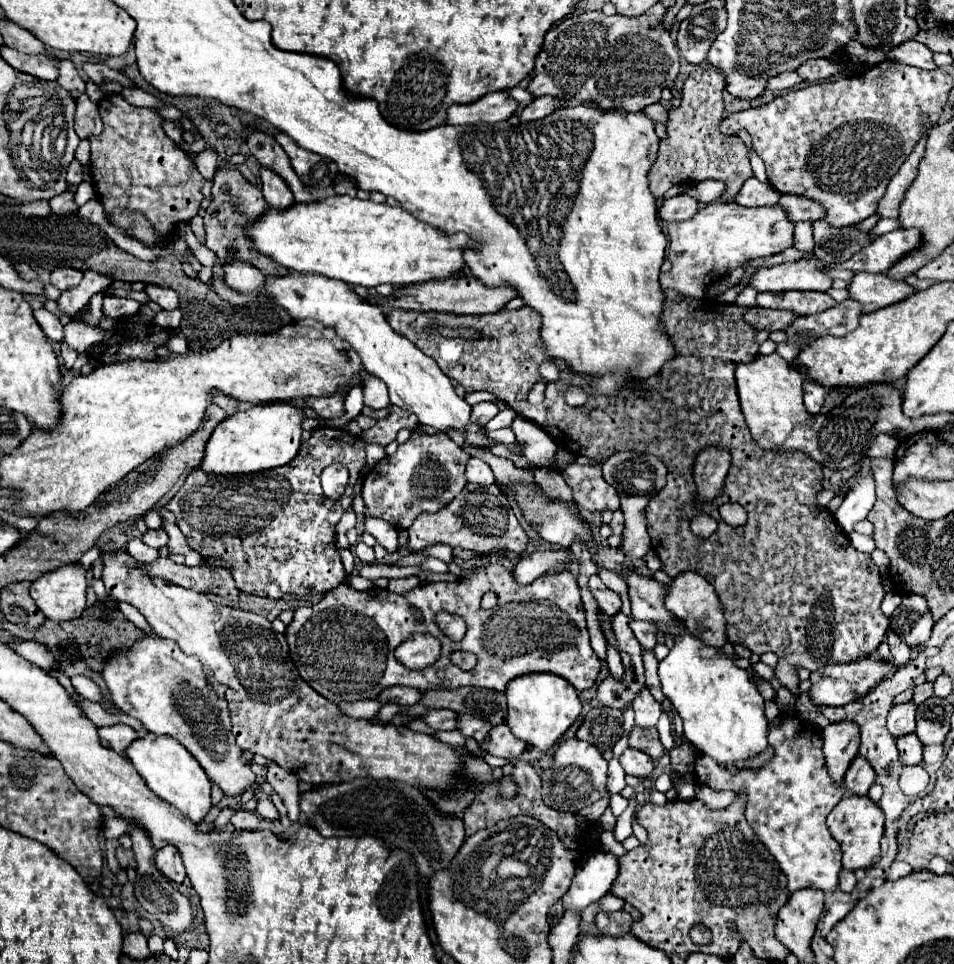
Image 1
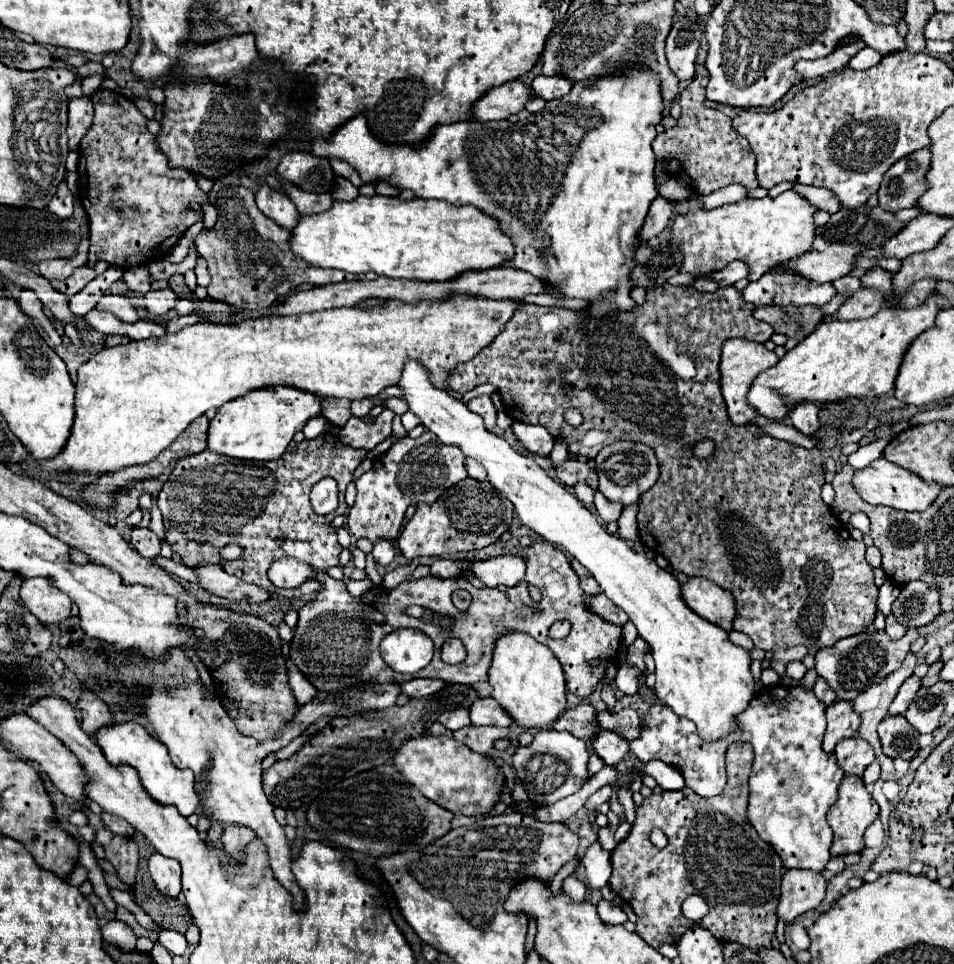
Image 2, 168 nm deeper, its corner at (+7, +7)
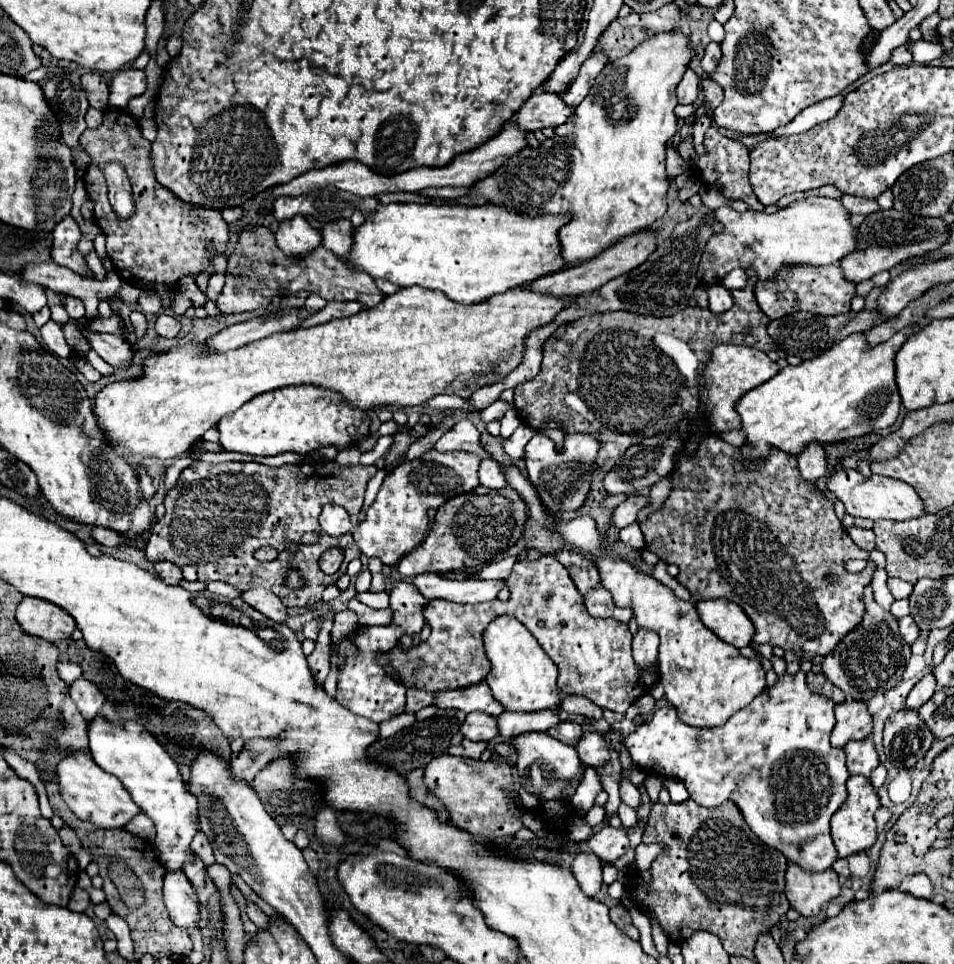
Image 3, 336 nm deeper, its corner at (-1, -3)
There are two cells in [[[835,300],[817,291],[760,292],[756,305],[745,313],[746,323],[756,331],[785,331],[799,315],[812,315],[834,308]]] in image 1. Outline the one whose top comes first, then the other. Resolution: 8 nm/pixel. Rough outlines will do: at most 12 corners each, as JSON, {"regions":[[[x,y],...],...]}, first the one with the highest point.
{"regions":[[[817,291],[760,292],[756,305],[812,315],[837,305]],[[749,307],[746,323],[756,331],[785,331],[795,312]]]}

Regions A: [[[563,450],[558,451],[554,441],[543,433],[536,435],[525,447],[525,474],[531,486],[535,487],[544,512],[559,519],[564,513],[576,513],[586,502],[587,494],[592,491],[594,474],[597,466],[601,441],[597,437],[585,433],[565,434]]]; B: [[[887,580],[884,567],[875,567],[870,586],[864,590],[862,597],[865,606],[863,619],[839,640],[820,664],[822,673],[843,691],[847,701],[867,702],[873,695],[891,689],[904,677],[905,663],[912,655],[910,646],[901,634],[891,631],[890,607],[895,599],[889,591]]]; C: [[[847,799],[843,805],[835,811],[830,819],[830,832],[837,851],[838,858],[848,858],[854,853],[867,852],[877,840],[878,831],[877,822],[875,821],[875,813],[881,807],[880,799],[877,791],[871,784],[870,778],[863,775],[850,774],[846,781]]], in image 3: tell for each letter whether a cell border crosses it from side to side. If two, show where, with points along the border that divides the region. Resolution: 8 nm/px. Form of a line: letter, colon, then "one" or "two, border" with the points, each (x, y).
A: one
B: two, border (870, 585), (874, 599), (885, 609), (889, 610)
C: one

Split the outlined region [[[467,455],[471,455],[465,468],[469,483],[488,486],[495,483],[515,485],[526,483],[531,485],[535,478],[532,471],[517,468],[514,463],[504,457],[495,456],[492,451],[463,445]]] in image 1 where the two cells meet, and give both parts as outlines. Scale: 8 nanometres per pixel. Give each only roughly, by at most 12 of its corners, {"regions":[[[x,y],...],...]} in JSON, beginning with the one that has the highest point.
{"regions":[[[463,445],[471,457],[484,460],[497,483],[531,485],[532,471],[517,468],[492,451]],[[470,457],[465,468],[469,483],[497,483],[492,468],[481,458]]]}

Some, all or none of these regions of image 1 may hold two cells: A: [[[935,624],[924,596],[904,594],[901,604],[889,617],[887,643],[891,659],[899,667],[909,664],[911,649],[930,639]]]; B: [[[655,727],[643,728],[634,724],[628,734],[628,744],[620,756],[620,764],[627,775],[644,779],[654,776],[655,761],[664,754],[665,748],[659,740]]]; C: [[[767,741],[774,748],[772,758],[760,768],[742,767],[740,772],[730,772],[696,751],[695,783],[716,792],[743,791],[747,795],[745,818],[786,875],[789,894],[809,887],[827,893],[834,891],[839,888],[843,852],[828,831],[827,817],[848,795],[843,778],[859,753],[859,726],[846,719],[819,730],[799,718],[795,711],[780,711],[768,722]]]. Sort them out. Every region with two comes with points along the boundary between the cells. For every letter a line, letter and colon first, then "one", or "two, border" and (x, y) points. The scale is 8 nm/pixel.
A: two, border (889, 629), (900, 638), (911, 648)
B: two, border (630, 747), (643, 751), (654, 761)
C: two, border (821, 730), (822, 751), (827, 772), (835, 782), (842, 783)

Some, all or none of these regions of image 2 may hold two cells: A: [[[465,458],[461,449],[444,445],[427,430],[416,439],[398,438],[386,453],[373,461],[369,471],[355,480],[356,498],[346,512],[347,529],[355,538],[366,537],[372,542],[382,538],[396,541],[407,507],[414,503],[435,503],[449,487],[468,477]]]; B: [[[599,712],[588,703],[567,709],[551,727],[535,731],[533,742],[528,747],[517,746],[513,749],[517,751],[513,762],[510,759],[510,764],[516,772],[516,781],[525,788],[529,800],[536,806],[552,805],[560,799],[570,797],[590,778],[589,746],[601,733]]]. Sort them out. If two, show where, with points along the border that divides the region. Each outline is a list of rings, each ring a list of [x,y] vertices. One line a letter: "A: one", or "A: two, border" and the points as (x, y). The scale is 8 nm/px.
A: one
B: two, border (551, 727), (571, 732), (581, 738), (588, 746)

